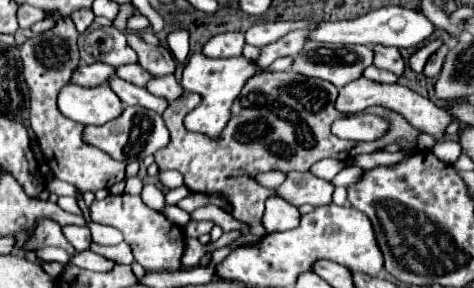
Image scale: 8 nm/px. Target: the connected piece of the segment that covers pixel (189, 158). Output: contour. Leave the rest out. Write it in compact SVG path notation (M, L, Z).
M258 70L258 74L254 78L250 78L250 82L246 82L246 86L242 88L240 98L236 98L234 118L232 118L232 122L228 122L226 134L222 136L222 140L212 142L210 138L202 138L202 134L190 134L182 126L184 116L201 100L200 95L185 92L180 98L172 100L170 106L166 108L166 112L162 114L162 118L166 120L166 126L170 130L170 144L154 154L156 164L160 166L160 170L182 172L184 182L192 192L224 196L234 208L232 216L238 218L240 222L250 224L252 234L262 236L262 234L266 234L266 230L262 230L262 226L260 226L260 220L264 214L264 202L268 198L272 198L276 194L276 190L260 186L254 178L256 174L270 172L270 170L308 172L310 166L316 164L318 160L324 160L324 158L344 160L344 158L350 158L350 152L356 148L358 142L334 138L330 134L330 124L334 122L334 118L338 118L336 96L338 96L338 90L326 80L306 78L306 76L298 76L294 72L262 72L262 70Z

